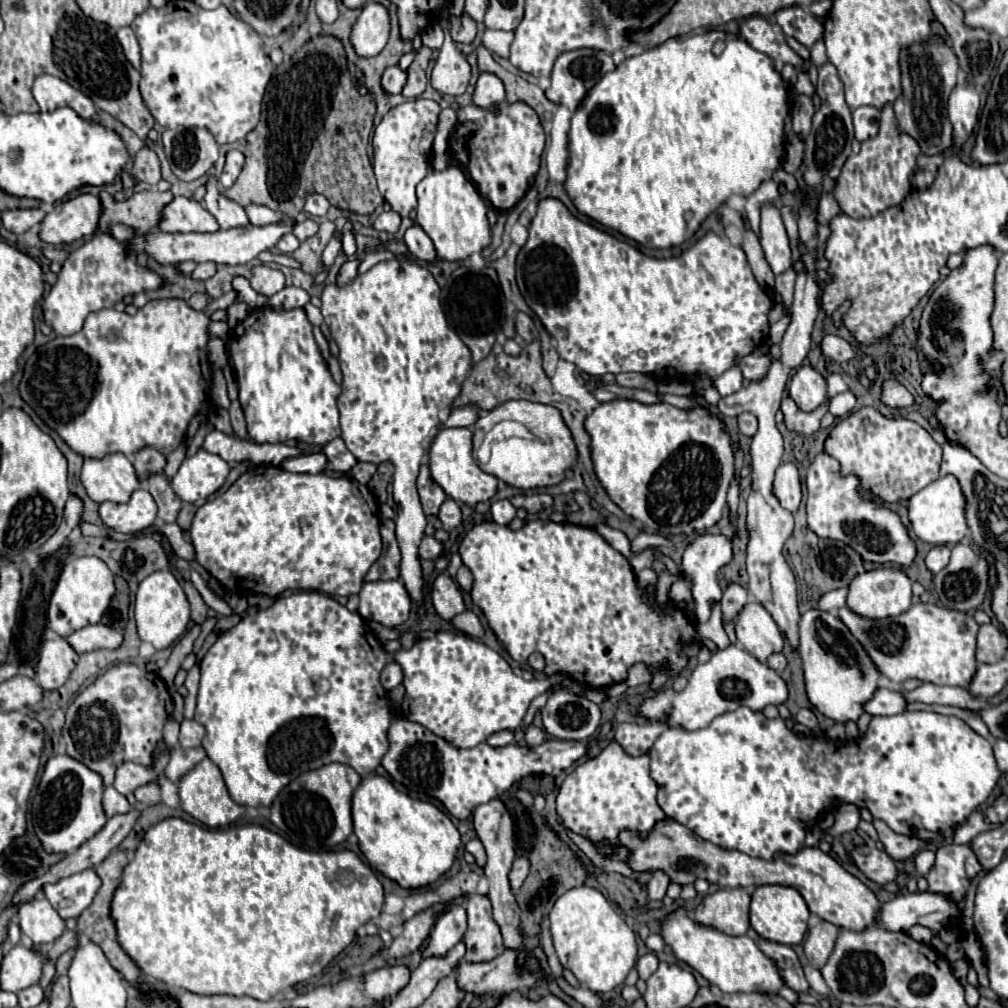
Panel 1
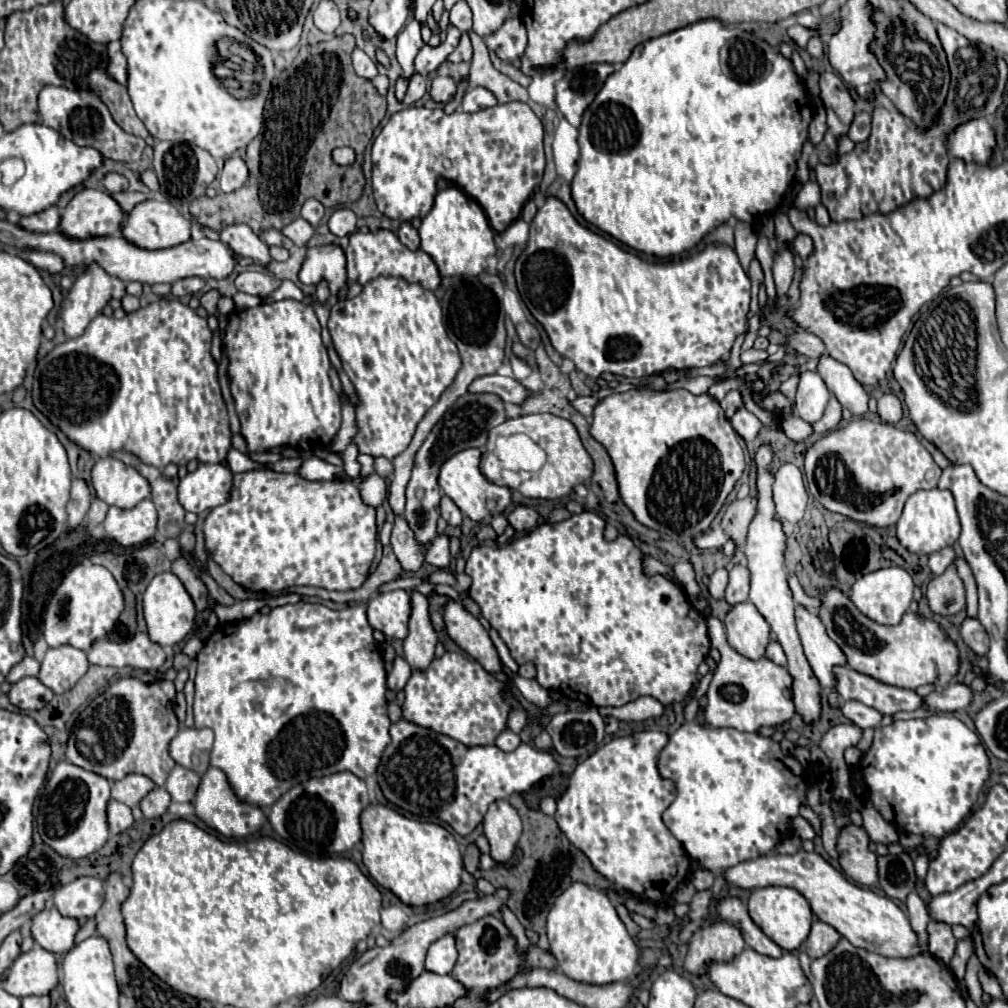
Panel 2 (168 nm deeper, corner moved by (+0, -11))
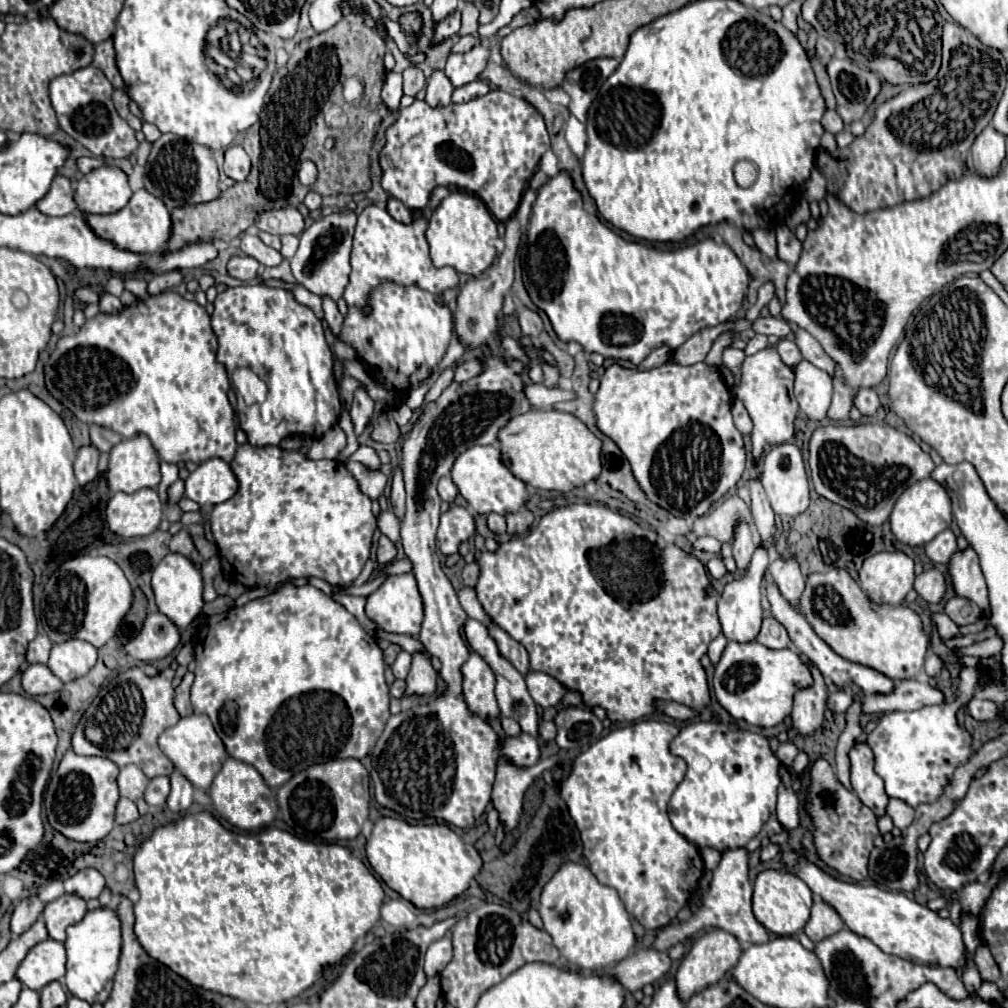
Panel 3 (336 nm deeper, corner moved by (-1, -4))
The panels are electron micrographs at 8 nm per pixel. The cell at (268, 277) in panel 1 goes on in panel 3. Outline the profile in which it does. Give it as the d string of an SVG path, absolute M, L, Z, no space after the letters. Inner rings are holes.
M235 255L227 263L229 275L235 277L235 279L241 279L245 283L249 283L249 281L253 281L257 277L257 269L259 269L259 263L253 257L247 257L247 255L243 255L243 257Z

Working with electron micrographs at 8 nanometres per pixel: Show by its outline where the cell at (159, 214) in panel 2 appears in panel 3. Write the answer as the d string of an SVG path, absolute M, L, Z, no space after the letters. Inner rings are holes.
M145 189L135 191L129 203L115 213L109 213L109 215L83 213L83 219L97 237L113 243L117 249L125 249L141 255L153 255L161 251L167 245L167 239L171 233L171 217L167 207L161 203L161 199L157 199L155 195L149 195L149 191Z

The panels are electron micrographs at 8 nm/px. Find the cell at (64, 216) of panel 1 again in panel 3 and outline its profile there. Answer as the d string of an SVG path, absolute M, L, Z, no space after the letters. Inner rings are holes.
M103 165L79 177L75 199L81 213L115 213L131 199L127 175L119 167Z

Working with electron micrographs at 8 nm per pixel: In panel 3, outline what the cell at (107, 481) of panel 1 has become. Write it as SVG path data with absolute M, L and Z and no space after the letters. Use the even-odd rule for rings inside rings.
M143 433L121 439L111 449L107 483L113 493L135 493L143 487L157 487L159 481L159 455Z

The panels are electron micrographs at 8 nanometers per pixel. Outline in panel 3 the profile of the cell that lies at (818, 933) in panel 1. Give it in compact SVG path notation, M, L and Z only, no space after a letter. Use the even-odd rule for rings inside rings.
M815 897L813 907L811 907L811 917L805 925L807 937L813 939L815 943L819 943L821 939L825 939L829 935L835 935L843 927L845 927L845 923L839 917L839 913L831 905L827 905L823 899Z

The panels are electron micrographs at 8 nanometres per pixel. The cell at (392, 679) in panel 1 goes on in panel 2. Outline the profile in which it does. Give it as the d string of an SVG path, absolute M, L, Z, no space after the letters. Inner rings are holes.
M396 658L394 668L392 668L392 672L388 674L388 680L386 680L388 688L394 690L394 692L400 692L406 686L410 674L412 674L412 668L408 666L408 662L404 658Z

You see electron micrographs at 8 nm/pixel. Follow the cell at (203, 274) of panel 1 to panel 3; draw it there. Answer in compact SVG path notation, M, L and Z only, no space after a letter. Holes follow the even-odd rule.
M167 271L167 273L155 275L147 283L147 293L149 295L157 295L157 293L163 293L167 289L173 289L173 287L177 287L181 283L181 279L183 279L183 275L177 273L177 271Z

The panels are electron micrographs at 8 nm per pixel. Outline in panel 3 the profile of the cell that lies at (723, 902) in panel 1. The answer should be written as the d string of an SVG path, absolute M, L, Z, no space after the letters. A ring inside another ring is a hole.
M713 929L709 933L705 933L703 937L699 937L691 951L685 955L685 959L679 965L679 971L675 975L675 985L677 985L677 995L681 1001L689 1001L695 993L703 991L709 985L715 985L719 979L725 977L727 971L731 971L737 965L737 959L741 955L741 945L739 941L721 929Z

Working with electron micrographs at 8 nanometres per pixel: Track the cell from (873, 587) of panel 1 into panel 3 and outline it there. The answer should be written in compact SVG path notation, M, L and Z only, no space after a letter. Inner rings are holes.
M901 551L875 553L863 561L859 571L859 583L875 603L903 603L914 580L915 562Z

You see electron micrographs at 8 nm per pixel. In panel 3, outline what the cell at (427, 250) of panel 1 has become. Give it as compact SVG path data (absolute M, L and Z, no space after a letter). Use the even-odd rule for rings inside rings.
M389 197L389 201L387 201L387 211L389 211L389 215L391 215L393 219L397 219L397 221L401 221L401 223L411 223L411 221L415 219L415 215L413 215L399 199L395 199L395 197Z

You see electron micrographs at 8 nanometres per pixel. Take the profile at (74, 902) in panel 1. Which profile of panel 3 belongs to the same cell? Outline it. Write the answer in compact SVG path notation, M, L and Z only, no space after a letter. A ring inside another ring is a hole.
M81 869L65 881L65 891L71 895L79 895L83 899L99 897L103 887L105 887L105 879L97 869Z

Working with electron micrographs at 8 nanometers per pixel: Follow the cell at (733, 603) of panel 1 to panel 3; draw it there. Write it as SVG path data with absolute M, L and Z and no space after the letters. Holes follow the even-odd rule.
M739 521L735 525L733 539L735 539L733 541L733 557L737 561L737 571L745 575L747 567L749 567L749 561L751 561L751 555L755 551L755 543L751 539L751 525Z

